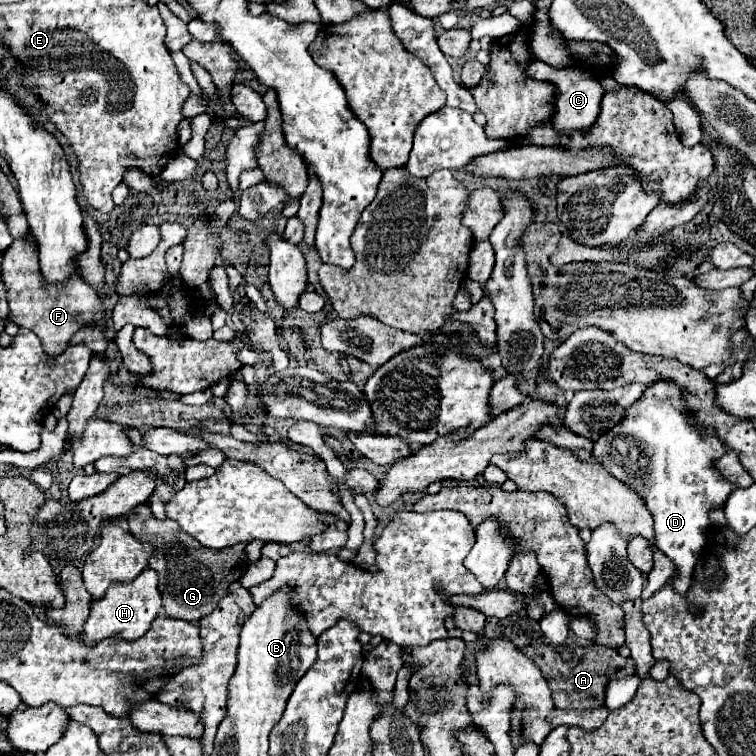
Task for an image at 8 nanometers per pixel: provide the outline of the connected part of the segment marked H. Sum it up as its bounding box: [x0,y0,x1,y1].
[80,568,162,644]

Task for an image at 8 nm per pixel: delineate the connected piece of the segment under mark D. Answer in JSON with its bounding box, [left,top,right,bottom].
[594,380,736,592]

